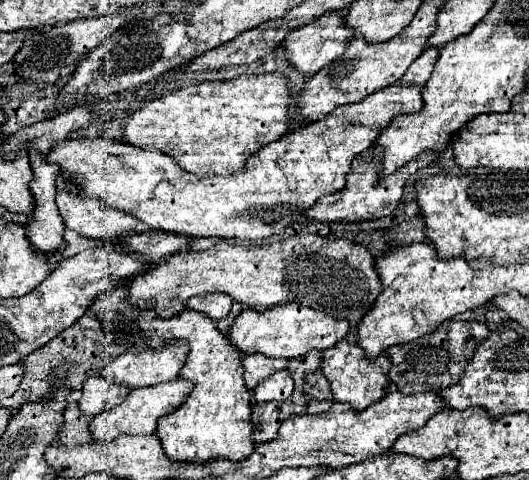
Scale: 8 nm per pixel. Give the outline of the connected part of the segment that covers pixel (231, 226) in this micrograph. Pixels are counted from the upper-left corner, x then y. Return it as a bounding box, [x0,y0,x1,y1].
[47,84,423,240]

